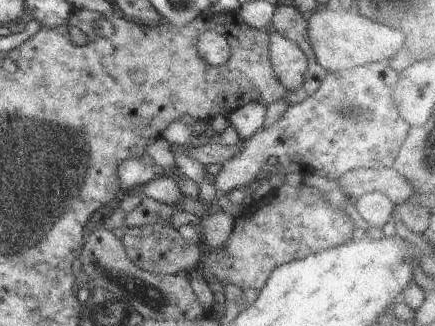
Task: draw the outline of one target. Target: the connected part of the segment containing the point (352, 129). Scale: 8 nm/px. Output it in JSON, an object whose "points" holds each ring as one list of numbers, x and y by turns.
{"points":[[377,61,350,70,329,71,327,77,317,85,314,94,297,103,292,103,287,111,272,127,261,129,250,136,242,149,221,165,214,178,218,194,227,194,231,202,241,205,250,195,245,186,256,177,266,173,266,161,277,158,278,169,286,174,311,174,334,180,345,172,359,169,390,168,395,164,399,150,403,146,411,128,398,114,397,104,393,102,393,90,399,82,399,74,388,61]]}

